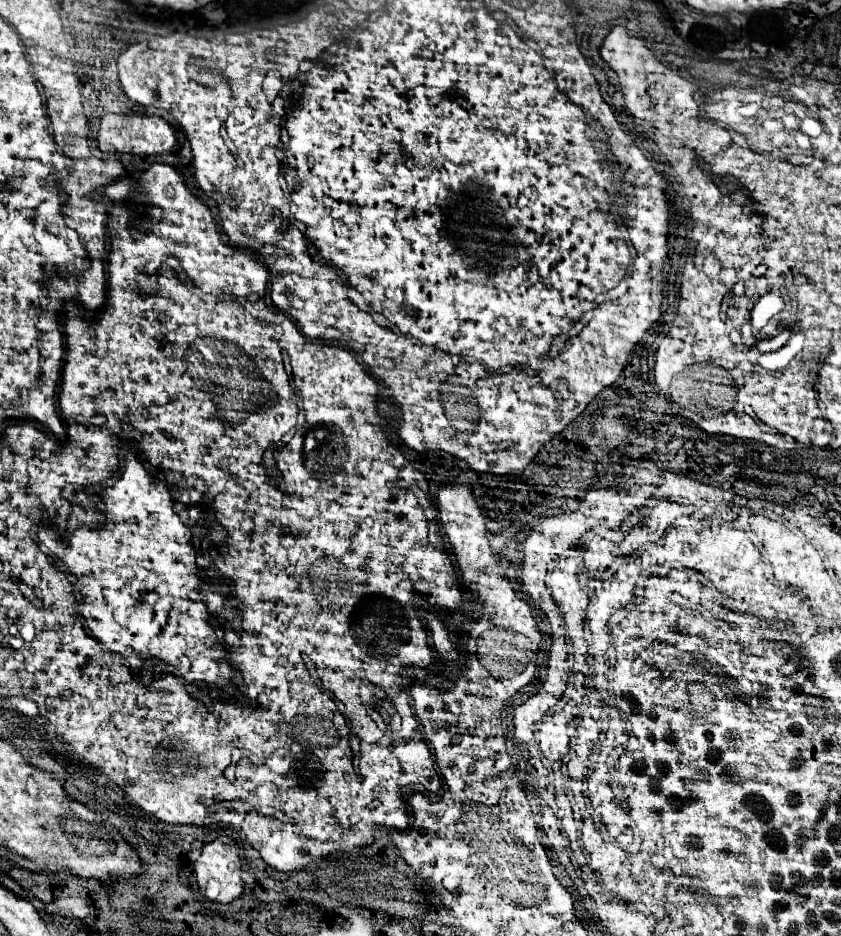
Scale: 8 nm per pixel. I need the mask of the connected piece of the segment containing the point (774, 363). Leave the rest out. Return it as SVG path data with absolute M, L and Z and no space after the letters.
M783 346L781 349L775 352L762 353L761 357L759 357L759 363L755 361L755 365L751 365L751 369L747 371L747 373L751 373L751 371L755 371L759 365L763 367L763 369L769 369L769 371L777 371L777 369L785 369L785 367L789 367L789 365L793 365L793 361L795 361L795 357L803 357L802 351L800 351L797 355L794 355L792 358L789 355L789 347Z

